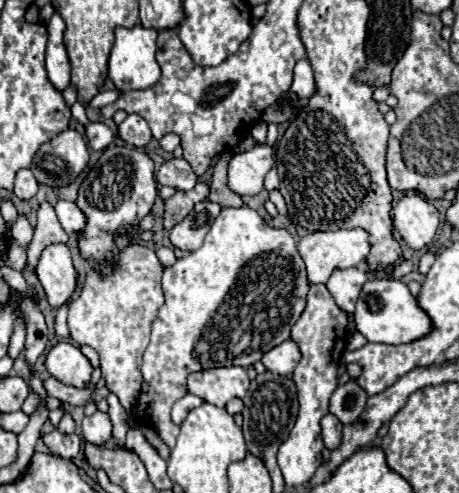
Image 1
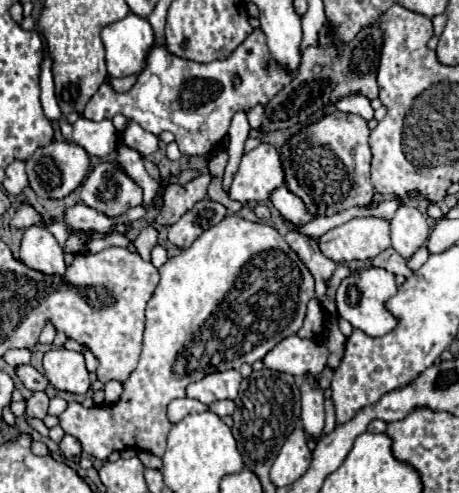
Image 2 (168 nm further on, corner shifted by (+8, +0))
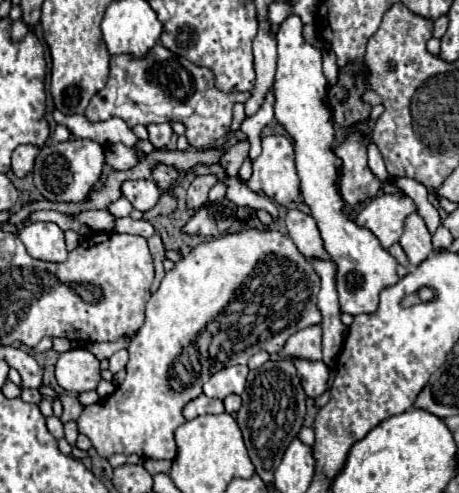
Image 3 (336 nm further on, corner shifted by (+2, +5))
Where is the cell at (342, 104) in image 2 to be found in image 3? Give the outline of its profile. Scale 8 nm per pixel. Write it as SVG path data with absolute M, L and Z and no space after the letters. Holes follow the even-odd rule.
M374 143L368 145L368 165L370 165L372 173L374 173L380 181L386 183L386 179L388 179L388 171L386 171L386 167L384 167L384 159L382 159L382 155L380 155L380 151L378 151L378 147L376 147Z

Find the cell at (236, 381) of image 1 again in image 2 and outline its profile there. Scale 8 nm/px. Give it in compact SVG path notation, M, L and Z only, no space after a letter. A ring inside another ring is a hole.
M238 370L212 372L212 374L204 376L202 380L190 384L186 388L186 394L188 394L188 398L196 398L206 406L210 406L216 400L224 400L224 398L234 400L238 396L240 380L242 380L242 376Z

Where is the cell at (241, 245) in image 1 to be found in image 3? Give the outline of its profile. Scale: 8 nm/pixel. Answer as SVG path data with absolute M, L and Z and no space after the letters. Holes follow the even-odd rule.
M242 227L240 233L198 245L166 273L158 291L148 299L144 325L128 345L130 361L126 365L126 379L110 397L84 407L78 419L78 431L92 441L104 459L114 453L136 453L142 459L174 461L174 431L186 421L182 415L186 403L196 399L202 393L202 385L222 367L246 365L256 351L280 353L290 335L318 325L322 321L316 307L318 291L320 277L312 265L298 253L294 241L276 229Z

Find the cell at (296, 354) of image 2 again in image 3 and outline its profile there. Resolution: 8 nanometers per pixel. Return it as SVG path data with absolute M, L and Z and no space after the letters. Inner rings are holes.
M312 325L294 333L290 341L286 341L280 357L302 357L308 361L322 359L322 327Z

